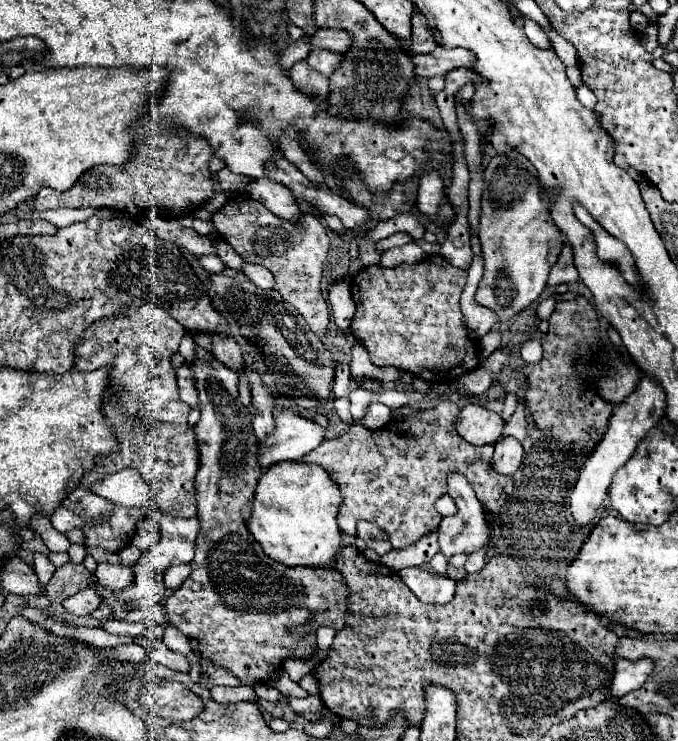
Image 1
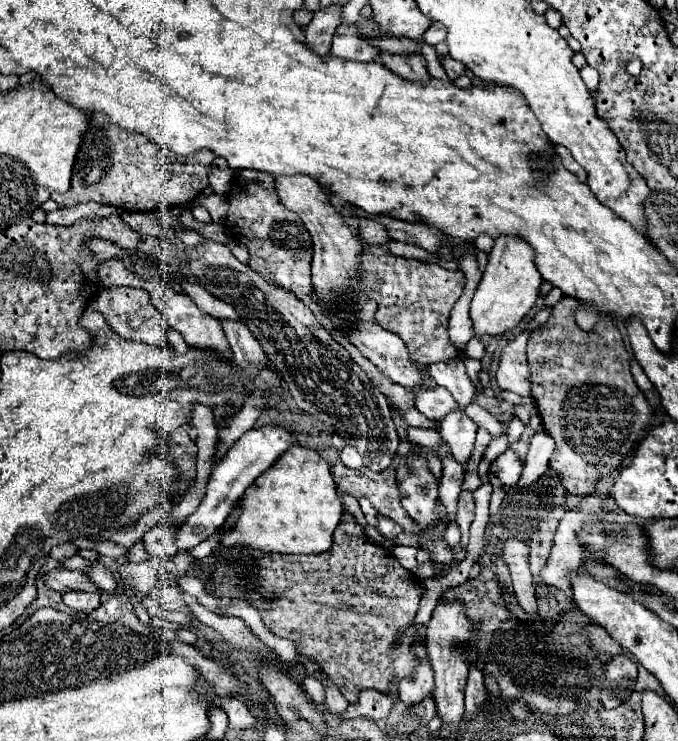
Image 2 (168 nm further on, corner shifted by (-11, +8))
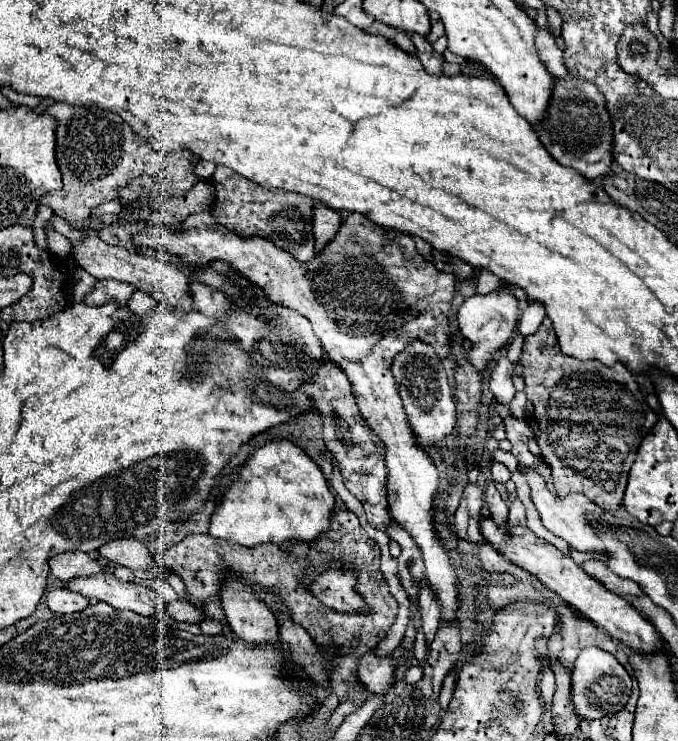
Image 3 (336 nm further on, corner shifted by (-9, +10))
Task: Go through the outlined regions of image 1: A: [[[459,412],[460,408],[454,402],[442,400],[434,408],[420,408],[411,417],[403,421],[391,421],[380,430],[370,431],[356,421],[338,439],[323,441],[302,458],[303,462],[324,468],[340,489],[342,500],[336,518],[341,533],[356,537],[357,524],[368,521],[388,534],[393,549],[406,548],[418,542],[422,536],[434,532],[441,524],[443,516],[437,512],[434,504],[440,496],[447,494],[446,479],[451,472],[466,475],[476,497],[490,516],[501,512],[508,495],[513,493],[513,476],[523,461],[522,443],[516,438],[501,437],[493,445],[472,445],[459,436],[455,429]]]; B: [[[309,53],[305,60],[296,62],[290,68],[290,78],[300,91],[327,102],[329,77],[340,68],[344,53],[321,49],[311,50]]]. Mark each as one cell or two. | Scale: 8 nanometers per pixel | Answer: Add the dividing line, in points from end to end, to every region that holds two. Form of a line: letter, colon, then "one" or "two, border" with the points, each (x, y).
A: two, border (493, 445), (490, 465), (500, 474), (512, 477)
B: two, border (306, 59), (313, 68), (328, 77)

